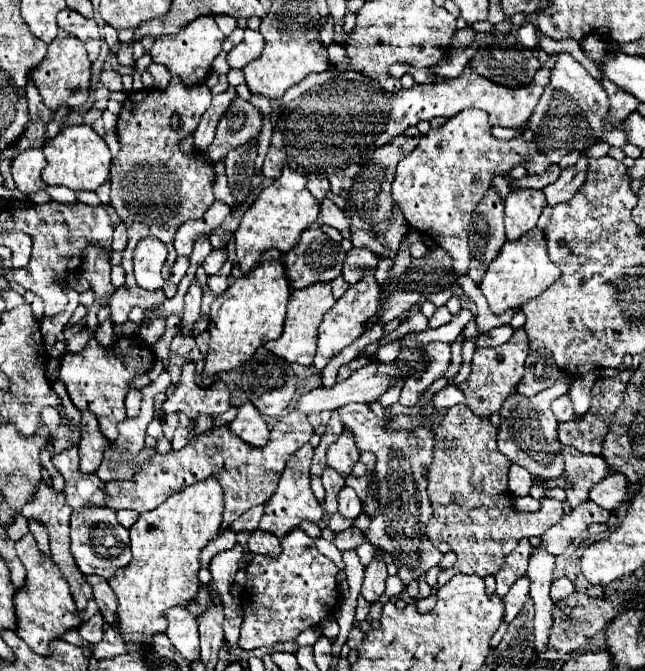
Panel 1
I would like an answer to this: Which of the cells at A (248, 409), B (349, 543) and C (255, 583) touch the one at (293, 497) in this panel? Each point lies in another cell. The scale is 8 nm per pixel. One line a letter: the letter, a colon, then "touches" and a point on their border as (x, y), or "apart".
A: apart
B: apart
C: touches (288, 532)

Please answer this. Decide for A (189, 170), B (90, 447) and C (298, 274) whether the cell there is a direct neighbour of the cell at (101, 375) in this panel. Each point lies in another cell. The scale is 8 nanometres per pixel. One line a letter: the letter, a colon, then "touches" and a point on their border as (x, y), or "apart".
A: touches (143, 341)
B: touches (98, 424)
C: apart

